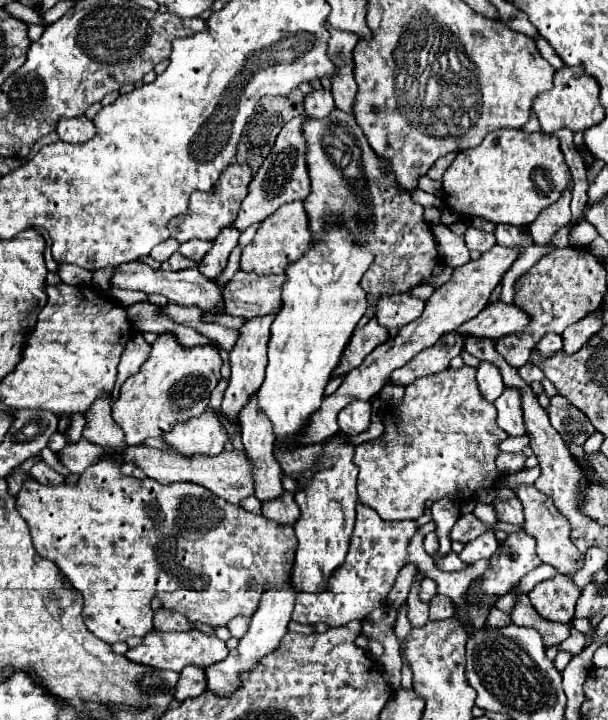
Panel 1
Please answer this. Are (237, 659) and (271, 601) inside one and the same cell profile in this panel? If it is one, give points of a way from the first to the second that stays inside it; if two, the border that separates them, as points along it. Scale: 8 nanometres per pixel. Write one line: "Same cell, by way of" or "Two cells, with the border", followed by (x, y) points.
Same cell, by way of (238, 660)

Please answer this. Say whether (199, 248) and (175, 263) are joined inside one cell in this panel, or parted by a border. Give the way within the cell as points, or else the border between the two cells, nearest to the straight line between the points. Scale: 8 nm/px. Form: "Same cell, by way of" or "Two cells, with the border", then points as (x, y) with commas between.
Two cells, with the border (178, 251), (180, 252), (180, 254), (182, 254), (182, 256), (185, 256), (187, 259), (192, 259), (194, 260), (194, 262), (197, 262), (198, 264)

